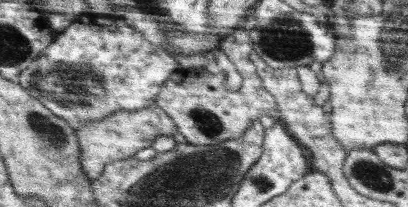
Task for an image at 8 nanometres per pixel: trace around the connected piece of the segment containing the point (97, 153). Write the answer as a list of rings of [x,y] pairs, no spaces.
[[[155,102],[136,111],[121,109],[109,117],[83,123],[83,125],[75,128],[81,145],[80,163],[92,182],[108,164],[132,157],[140,150],[150,147],[159,135],[173,136],[178,132],[179,129],[172,118],[163,109],[160,109]]]

